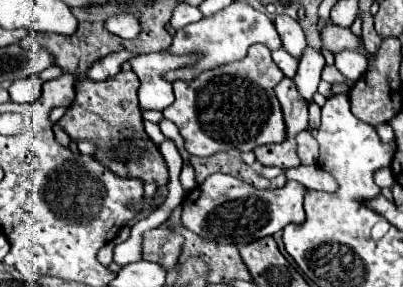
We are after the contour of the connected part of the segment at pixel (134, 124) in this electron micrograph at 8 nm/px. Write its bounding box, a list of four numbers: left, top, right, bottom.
[59,63,169,185]

